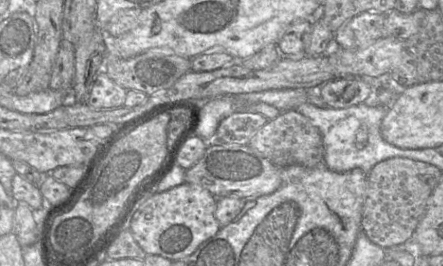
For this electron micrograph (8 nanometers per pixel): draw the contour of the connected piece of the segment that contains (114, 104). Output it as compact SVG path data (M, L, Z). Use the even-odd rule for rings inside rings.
M101 71L87 96L86 104L93 109L112 109L124 106L127 90Z

